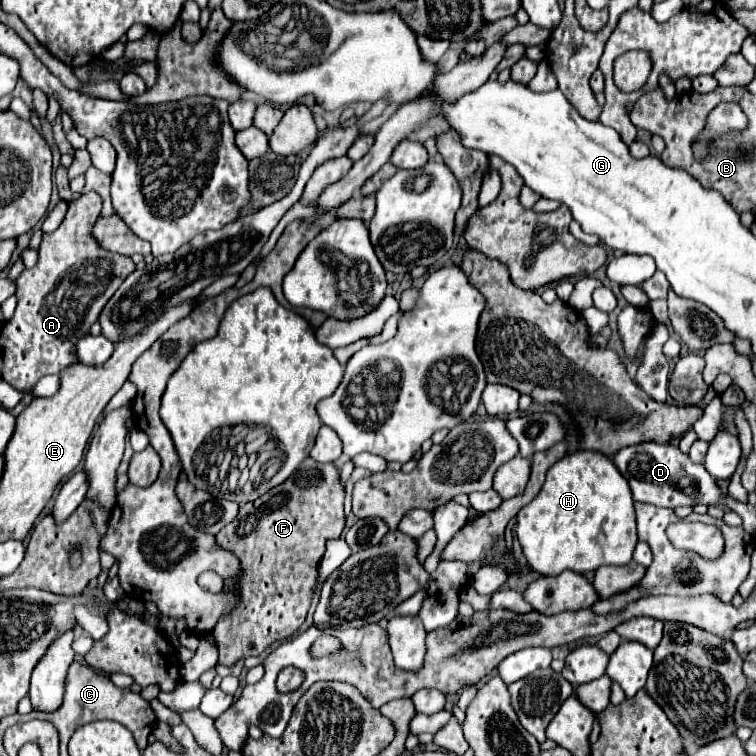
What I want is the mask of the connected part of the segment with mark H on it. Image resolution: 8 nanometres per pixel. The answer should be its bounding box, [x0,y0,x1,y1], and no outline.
[516,450,638,576]

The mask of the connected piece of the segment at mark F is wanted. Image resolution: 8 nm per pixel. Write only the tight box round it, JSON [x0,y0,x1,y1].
[214,458,344,666]

